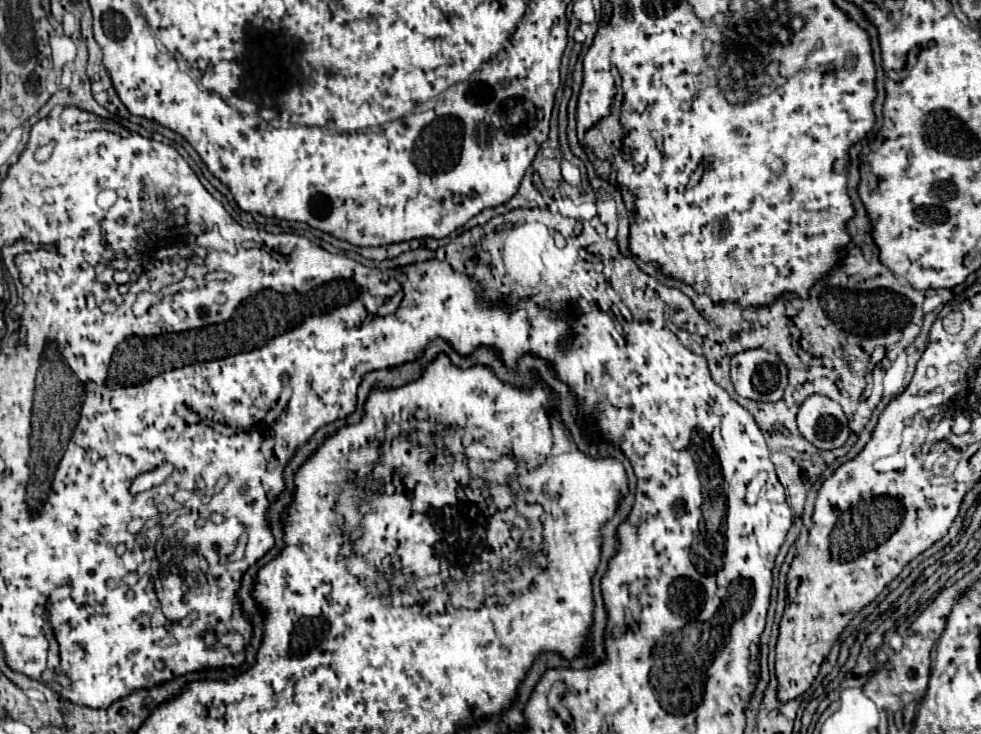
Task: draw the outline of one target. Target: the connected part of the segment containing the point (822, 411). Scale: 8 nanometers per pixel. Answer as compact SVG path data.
M811 395L797 413L801 435L819 449L837 449L849 437L847 417L839 403L825 395Z

